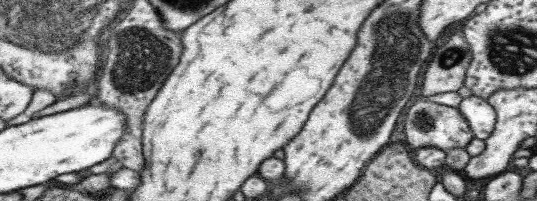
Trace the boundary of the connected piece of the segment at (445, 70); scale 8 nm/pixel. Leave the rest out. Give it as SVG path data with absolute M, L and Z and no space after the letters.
M463 33L454 34L447 43L435 46L432 56L421 85L423 99L437 93L459 91L471 62L471 51Z

